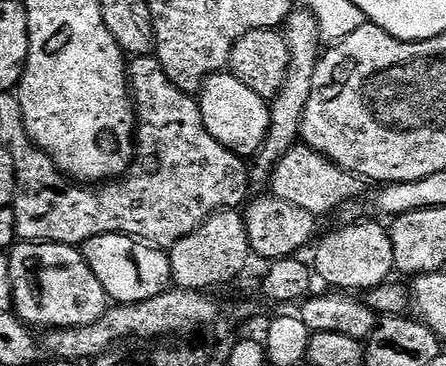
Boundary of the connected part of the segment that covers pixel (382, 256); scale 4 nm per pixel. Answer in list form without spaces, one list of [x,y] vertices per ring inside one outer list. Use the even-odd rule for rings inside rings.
[[[358,220],[356,223],[345,223],[334,233],[329,233],[325,238],[322,236],[316,242],[317,265],[315,273],[321,277],[329,286],[337,291],[368,291],[386,284],[389,276],[394,276],[393,248],[389,238],[389,230],[383,224],[376,225],[373,221]],[[321,241],[321,242],[320,242]],[[337,288],[337,289],[336,289]]]

